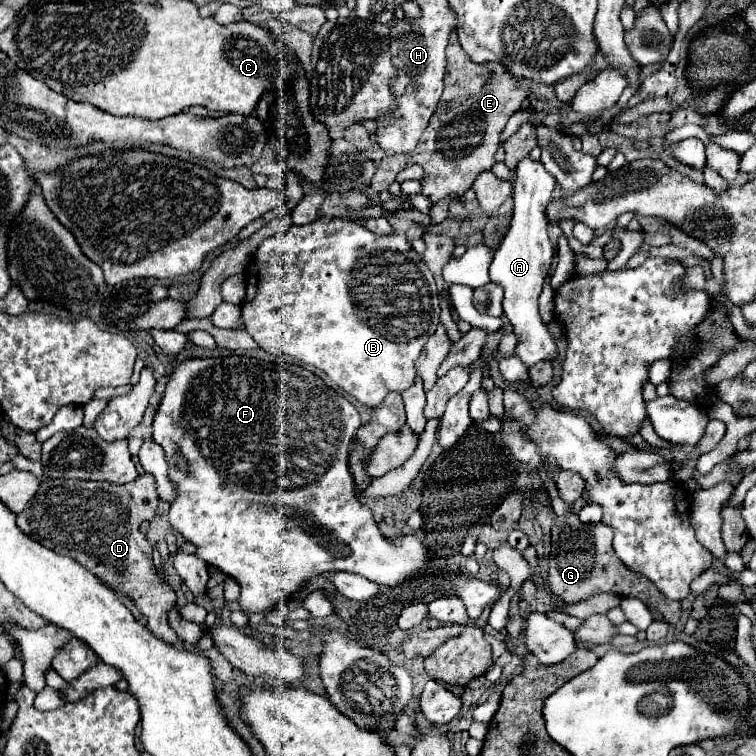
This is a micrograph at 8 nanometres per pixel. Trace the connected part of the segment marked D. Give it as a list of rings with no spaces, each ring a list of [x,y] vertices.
[[[142,474],[134,482],[122,486],[60,478],[42,482],[40,494],[18,514],[18,526],[42,546],[78,560],[118,596],[130,598],[148,618],[148,630],[152,630],[152,634],[180,646],[168,624],[168,610],[176,606],[176,592],[158,576],[152,564],[152,546],[138,530],[144,520],[156,514],[156,506],[158,492],[152,474]]]

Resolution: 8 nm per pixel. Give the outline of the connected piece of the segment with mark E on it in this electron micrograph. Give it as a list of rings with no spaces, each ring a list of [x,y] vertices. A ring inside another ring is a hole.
[[[452,42],[446,50],[446,76],[444,76],[444,94],[438,102],[434,116],[430,118],[428,128],[422,134],[418,146],[408,154],[388,154],[376,142],[370,140],[370,134],[360,126],[350,126],[344,130],[344,138],[360,148],[366,158],[374,160],[376,176],[370,182],[372,190],[388,190],[396,174],[406,166],[420,164],[424,170],[422,194],[432,202],[442,200],[448,194],[462,196],[472,188],[474,180],[492,168],[494,152],[500,146],[500,132],[504,130],[508,118],[522,106],[528,86],[518,84],[500,62],[476,64],[462,50],[458,42]]]

